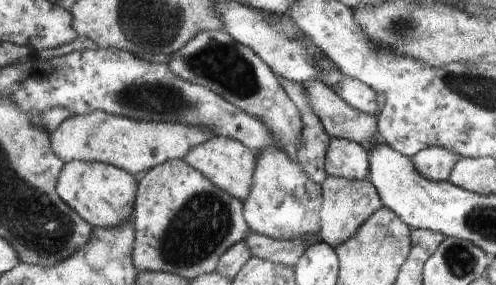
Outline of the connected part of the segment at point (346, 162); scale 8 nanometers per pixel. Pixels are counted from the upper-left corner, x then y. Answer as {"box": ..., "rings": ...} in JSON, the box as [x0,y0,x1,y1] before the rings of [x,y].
{"box":[324,137,368,180],"rings":[[[331,137],[327,142],[324,170],[328,177],[348,180],[368,179],[367,150],[354,141]]]}

